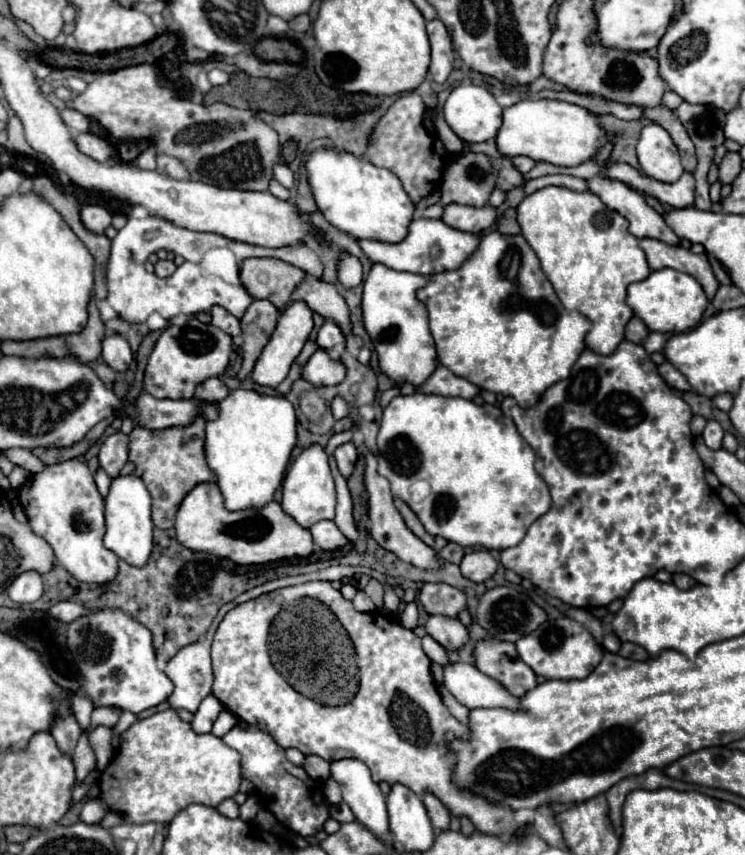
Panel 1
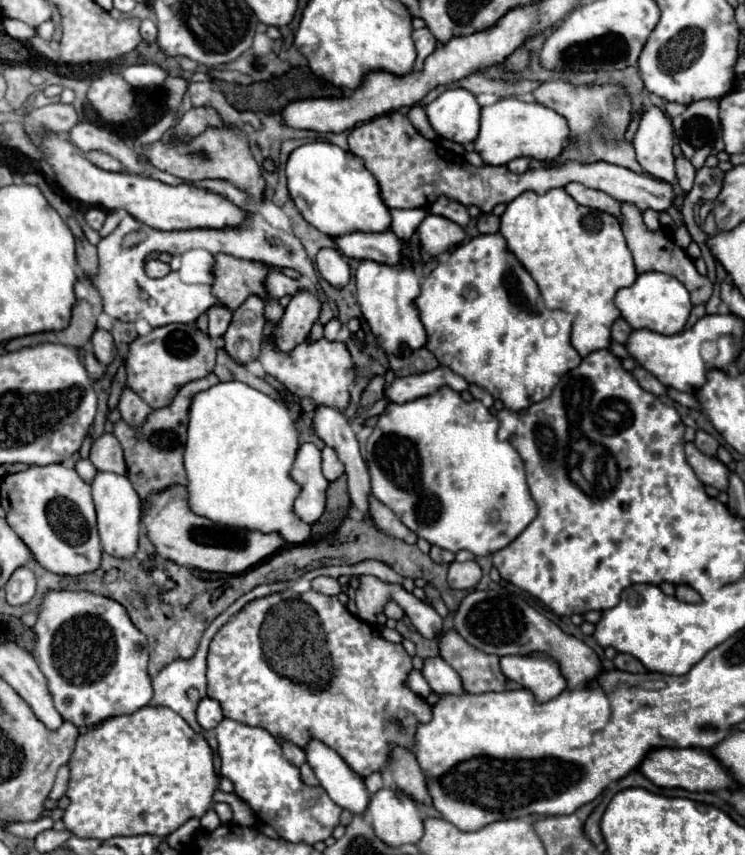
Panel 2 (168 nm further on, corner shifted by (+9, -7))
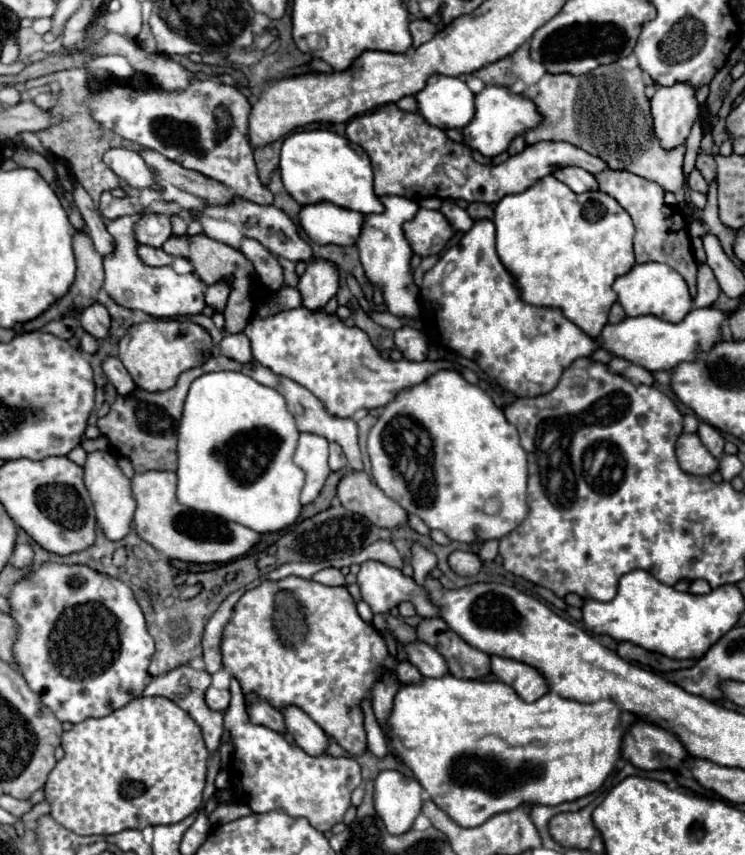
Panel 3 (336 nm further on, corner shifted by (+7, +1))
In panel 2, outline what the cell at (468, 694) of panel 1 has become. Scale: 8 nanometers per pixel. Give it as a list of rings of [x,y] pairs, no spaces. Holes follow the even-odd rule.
[[[442,657],[424,659],[422,675],[434,693],[464,693],[458,673],[454,673],[454,669],[450,669]]]

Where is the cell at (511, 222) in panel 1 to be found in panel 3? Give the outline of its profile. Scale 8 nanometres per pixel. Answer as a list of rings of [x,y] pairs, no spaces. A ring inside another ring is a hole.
[[[470,203],[468,205],[468,215],[474,221],[482,221],[482,219],[492,219],[494,217],[494,209],[486,203]]]

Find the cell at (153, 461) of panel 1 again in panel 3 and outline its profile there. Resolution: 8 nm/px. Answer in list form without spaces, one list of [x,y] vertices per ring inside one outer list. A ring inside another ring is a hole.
[[[214,355],[204,365],[184,371],[178,383],[168,391],[148,393],[144,389],[134,389],[128,397],[118,395],[118,399],[112,403],[110,413],[98,419],[96,425],[100,433],[110,439],[114,451],[132,461],[136,473],[144,473],[152,469],[176,471],[176,465],[178,465],[178,455],[176,455],[178,439],[176,437],[178,437],[178,423],[182,419],[182,409],[184,409],[184,399],[188,395],[188,387],[200,375],[214,373],[214,371],[242,371],[242,363],[228,359],[224,355]]]

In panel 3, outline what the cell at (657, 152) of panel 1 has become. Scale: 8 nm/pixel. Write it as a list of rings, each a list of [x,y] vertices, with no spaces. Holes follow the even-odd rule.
[[[676,83],[672,87],[658,87],[652,105],[654,133],[662,149],[674,149],[686,141],[690,129],[698,117],[696,89],[688,83]]]

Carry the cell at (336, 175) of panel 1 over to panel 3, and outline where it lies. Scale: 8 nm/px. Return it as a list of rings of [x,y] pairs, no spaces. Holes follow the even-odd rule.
[[[298,131],[284,139],[280,153],[280,175],[286,191],[300,205],[334,203],[338,207],[358,211],[362,215],[382,213],[384,205],[374,193],[372,165],[360,145],[332,131]]]

